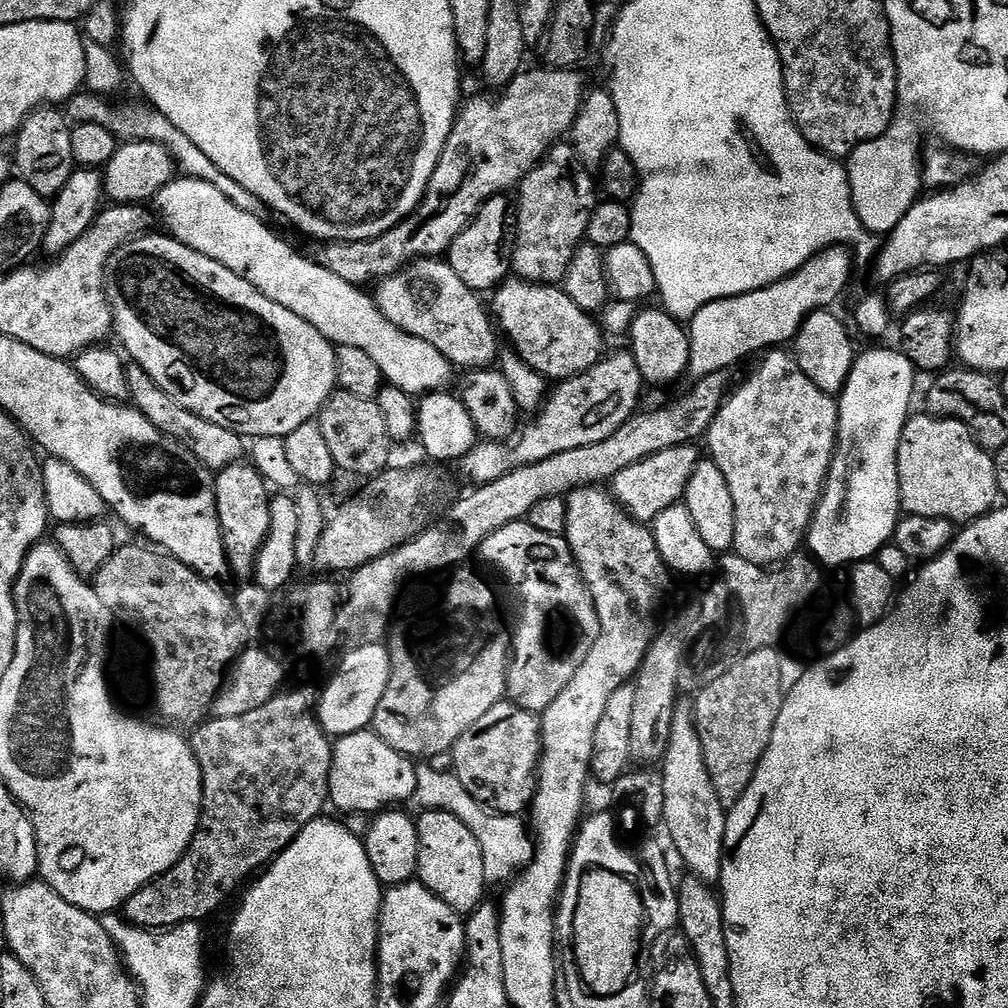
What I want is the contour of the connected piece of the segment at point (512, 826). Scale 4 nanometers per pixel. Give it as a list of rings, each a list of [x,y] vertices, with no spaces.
[[[424,762],[417,767],[415,803],[420,803],[419,807],[426,812],[454,814],[454,818],[458,818],[458,822],[462,822],[462,826],[466,826],[466,830],[470,830],[470,834],[474,834],[474,838],[478,838],[478,846],[482,846],[484,878],[489,885],[496,884],[499,880],[511,881],[517,871],[516,866],[520,863],[523,865],[526,860],[526,856],[516,852],[516,848],[520,848],[524,844],[520,835],[523,834],[524,828],[526,832],[525,821],[523,824],[520,816],[494,814],[491,808],[485,808],[484,805],[478,803],[470,794],[470,790],[466,790],[466,786],[462,786],[462,782],[458,782],[455,772],[451,770],[443,772],[442,769],[435,768],[432,764],[435,763]]]

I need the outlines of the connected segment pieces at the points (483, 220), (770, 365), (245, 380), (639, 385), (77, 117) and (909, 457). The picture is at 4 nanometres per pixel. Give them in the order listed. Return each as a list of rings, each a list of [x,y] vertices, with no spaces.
[[[507,195],[491,196],[465,226],[462,234],[454,238],[446,259],[448,264],[477,294],[491,293],[509,279],[512,272],[512,249],[516,242],[516,218],[514,204]]]
[[[772,350],[761,359],[765,360],[749,374],[748,381],[737,392],[735,389],[725,399],[723,406],[718,410],[714,422],[709,426],[706,433],[706,441],[708,440],[707,455],[718,466],[718,470],[722,470],[722,474],[726,477],[726,486],[730,486],[730,494],[734,498],[735,555],[741,556],[742,559],[749,560],[751,564],[757,566],[779,565],[781,562],[787,561],[799,549],[796,548],[799,544],[801,547],[805,543],[812,516],[816,513],[816,503],[820,500],[820,495],[824,493],[824,483],[832,465],[832,455],[836,452],[836,431],[838,430],[838,418],[840,417],[837,401],[829,393],[818,390],[818,386],[814,386],[814,382],[810,382],[810,378],[806,378],[806,374],[800,369],[795,358],[789,353],[787,356],[784,352],[787,351]]]
[[[141,234],[126,241],[121,248],[114,250],[114,254],[104,267],[104,292],[108,296],[108,305],[112,307],[115,335],[117,337],[120,335],[120,340],[124,343],[123,351],[129,357],[132,355],[131,359],[134,363],[142,366],[142,370],[146,370],[146,374],[150,374],[150,378],[154,378],[157,386],[166,390],[166,394],[170,394],[170,398],[174,398],[174,402],[186,406],[186,410],[190,410],[210,422],[215,422],[218,426],[226,426],[226,430],[234,430],[242,438],[285,437],[290,434],[290,430],[298,430],[298,426],[302,426],[302,422],[317,419],[324,403],[338,388],[334,345],[322,334],[318,334],[318,330],[314,330],[314,326],[310,326],[310,322],[298,318],[298,314],[286,310],[286,306],[278,306],[278,302],[266,298],[266,294],[262,294],[254,286],[250,286],[250,282],[246,282],[246,278],[234,274],[234,270],[226,270],[226,266],[198,254],[193,248],[178,242],[171,235],[152,235]]]
[[[631,351],[610,352],[601,355],[600,361],[585,372],[559,381],[529,419],[533,420],[525,423],[515,436],[499,442],[477,443],[461,457],[458,467],[473,480],[472,484],[488,484],[522,466],[542,462],[542,458],[554,458],[562,450],[578,450],[578,446],[602,442],[602,438],[610,438],[618,426],[636,415],[641,407],[640,391],[646,388],[638,362],[634,362]]]
[[[81,90],[66,102],[67,118],[72,124],[94,122],[98,126],[106,126],[111,128],[117,137],[123,138],[125,141],[158,142],[162,146],[166,146],[166,150],[170,150],[170,154],[176,160],[177,169],[187,179],[210,182],[218,190],[222,190],[222,194],[226,194],[226,198],[230,198],[230,202],[234,202],[234,206],[238,206],[238,210],[246,210],[255,216],[260,216],[265,211],[264,204],[260,199],[254,194],[250,194],[250,190],[246,190],[238,182],[234,182],[234,178],[230,178],[230,174],[222,174],[222,170],[218,170],[218,166],[214,166],[214,162],[210,162],[210,158],[206,158],[206,154],[202,150],[198,150],[198,145],[190,142],[190,138],[186,138],[186,134],[182,134],[182,130],[178,130],[178,126],[174,126],[174,122],[170,122],[170,118],[166,118],[166,114],[162,114],[157,108],[143,106],[144,108],[124,108],[112,116],[110,101],[112,100],[103,95],[96,95],[89,90]]]
[[[931,414],[923,415],[913,415],[904,423],[902,438],[896,451],[901,509],[910,516],[946,518],[957,526],[967,525],[981,516],[988,515],[1001,499],[993,453],[984,449],[972,437],[972,431],[960,420],[950,420]]]

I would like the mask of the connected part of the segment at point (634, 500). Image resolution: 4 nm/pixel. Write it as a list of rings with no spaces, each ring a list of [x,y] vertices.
[[[695,443],[674,446],[670,450],[662,450],[642,462],[634,462],[634,466],[626,466],[610,481],[610,491],[619,500],[635,520],[651,523],[670,506],[683,501],[684,491],[690,482],[690,474],[694,474],[696,465],[702,459],[702,452],[696,449]]]

